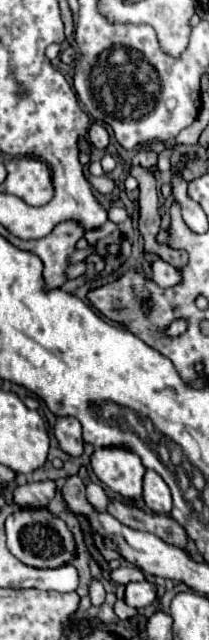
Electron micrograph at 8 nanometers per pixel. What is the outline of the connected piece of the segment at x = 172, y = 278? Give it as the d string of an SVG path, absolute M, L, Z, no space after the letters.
M161 259L155 261L155 263L151 265L151 269L153 269L151 279L153 279L159 287L171 287L171 285L179 285L179 283L181 283L181 275L177 273L177 269L171 267L169 263L161 261Z

